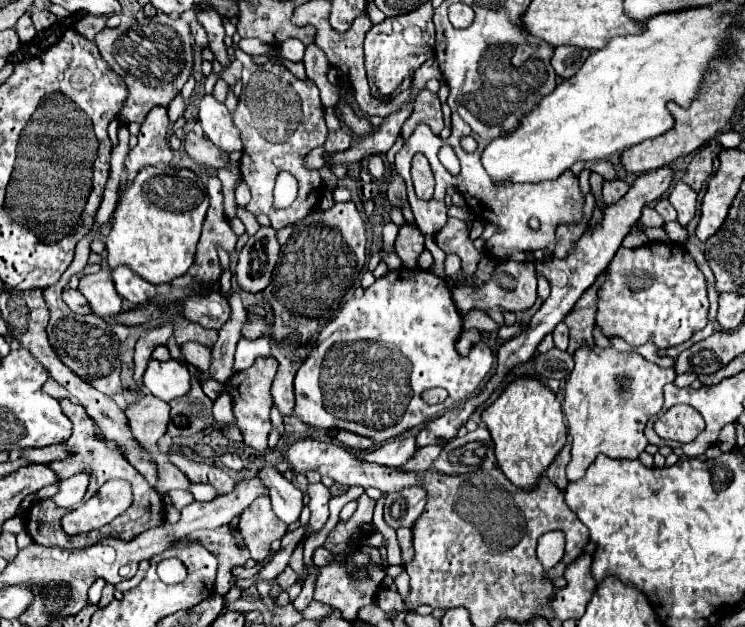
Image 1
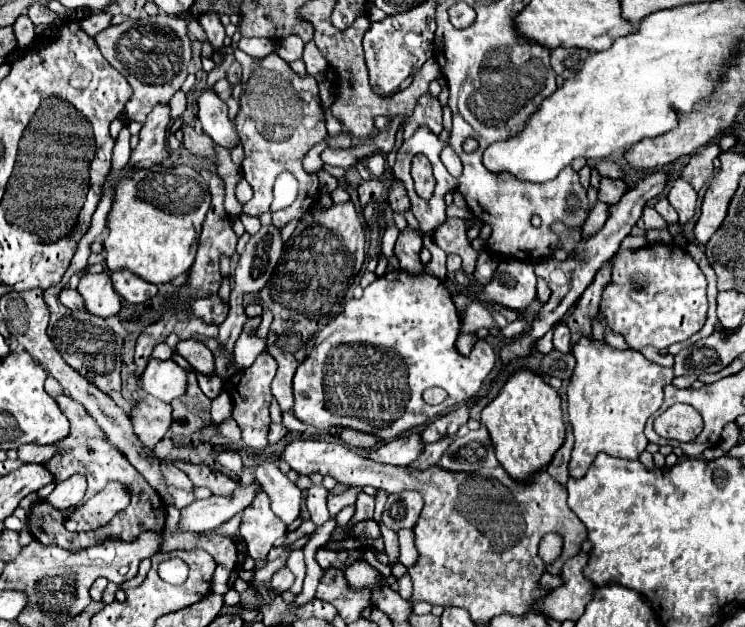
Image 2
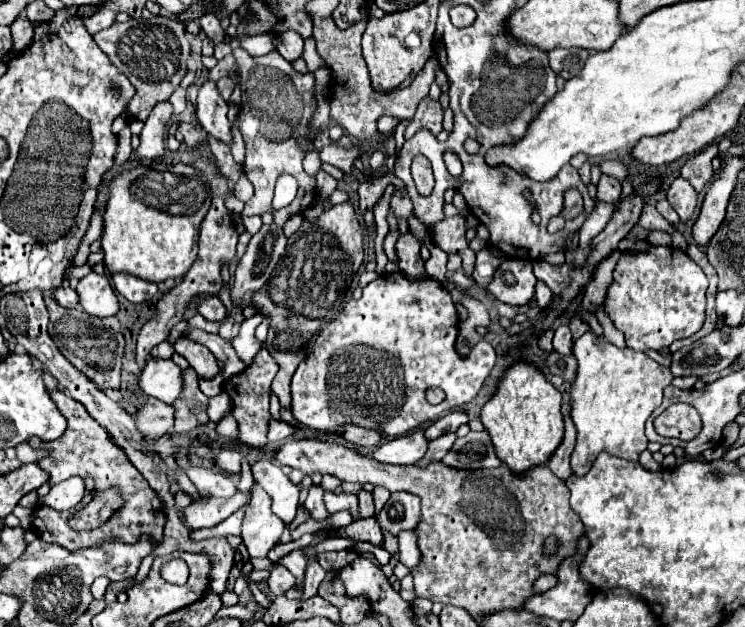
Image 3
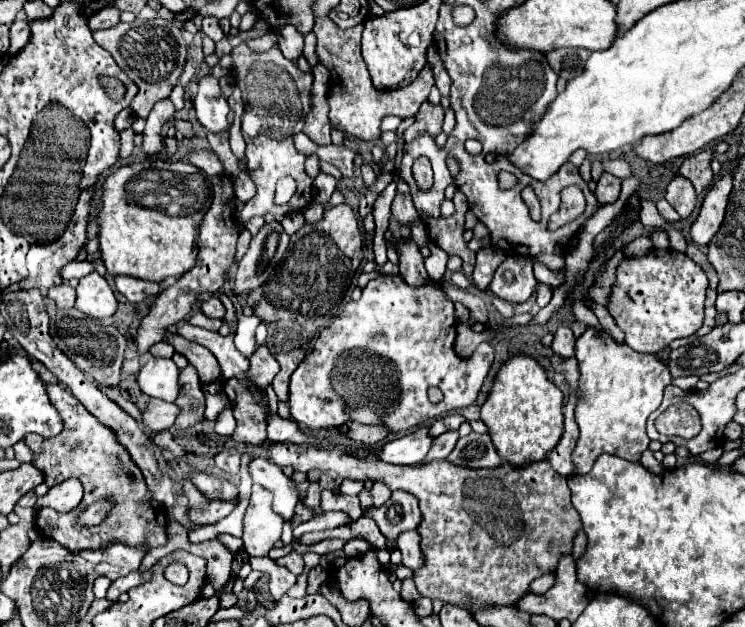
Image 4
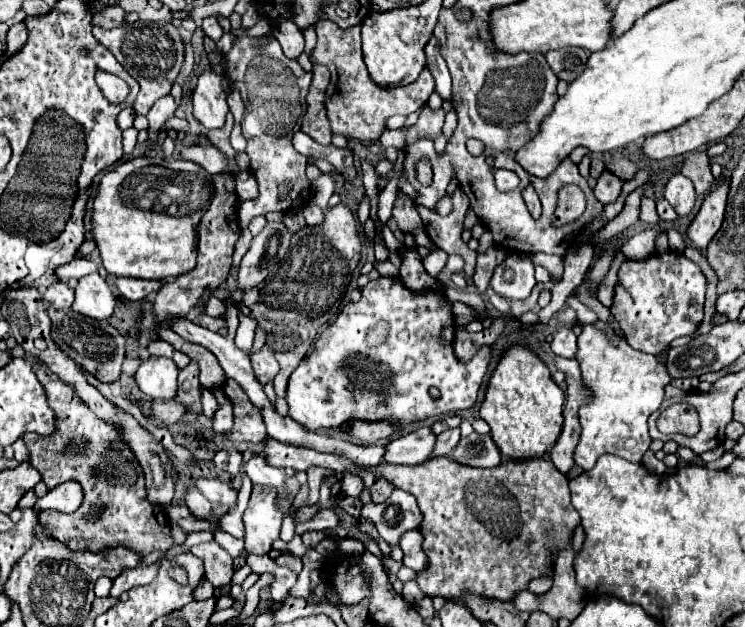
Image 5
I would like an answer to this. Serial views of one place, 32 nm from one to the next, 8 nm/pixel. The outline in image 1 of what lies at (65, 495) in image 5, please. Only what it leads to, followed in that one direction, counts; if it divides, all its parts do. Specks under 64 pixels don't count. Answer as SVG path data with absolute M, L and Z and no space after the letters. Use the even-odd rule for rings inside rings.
M80 472L68 480L62 480L58 488L60 490L52 500L62 508L76 508L84 500L88 488L88 472Z

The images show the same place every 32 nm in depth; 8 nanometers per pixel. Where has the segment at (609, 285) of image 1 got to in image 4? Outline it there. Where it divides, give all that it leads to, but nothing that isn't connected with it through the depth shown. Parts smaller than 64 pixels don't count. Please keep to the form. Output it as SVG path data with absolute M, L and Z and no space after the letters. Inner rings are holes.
M652 248L644 256L624 256L616 268L608 312L626 334L626 344L638 352L660 352L676 338L692 336L704 322L708 278L684 252Z

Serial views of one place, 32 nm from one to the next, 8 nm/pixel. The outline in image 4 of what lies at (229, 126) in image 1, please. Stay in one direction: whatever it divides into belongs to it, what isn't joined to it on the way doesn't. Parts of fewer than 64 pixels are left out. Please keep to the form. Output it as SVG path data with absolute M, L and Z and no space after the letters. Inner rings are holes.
M206 76L198 84L198 94L194 100L194 110L198 122L214 134L226 132L228 130L228 120L226 114L230 112L230 106L226 98L220 92L218 80L214 76Z

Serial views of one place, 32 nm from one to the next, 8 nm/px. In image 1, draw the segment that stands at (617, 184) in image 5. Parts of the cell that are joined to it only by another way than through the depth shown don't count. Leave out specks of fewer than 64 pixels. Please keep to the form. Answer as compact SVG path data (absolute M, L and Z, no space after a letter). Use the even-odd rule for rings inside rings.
M610 180L610 182L604 182L604 190L602 190L602 200L606 204L614 204L618 202L626 192L628 192L628 182L624 180Z

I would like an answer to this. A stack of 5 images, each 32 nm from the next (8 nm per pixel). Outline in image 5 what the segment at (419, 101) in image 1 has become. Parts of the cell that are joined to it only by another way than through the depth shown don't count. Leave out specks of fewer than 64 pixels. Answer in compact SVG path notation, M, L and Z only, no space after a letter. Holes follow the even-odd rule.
M428 104L422 106L422 112L418 116L418 122L412 124L408 128L408 134L406 134L406 144L414 144L416 140L428 136L428 138L436 138L442 134L442 128L444 125L444 110L438 108L438 110L432 110L428 108Z

